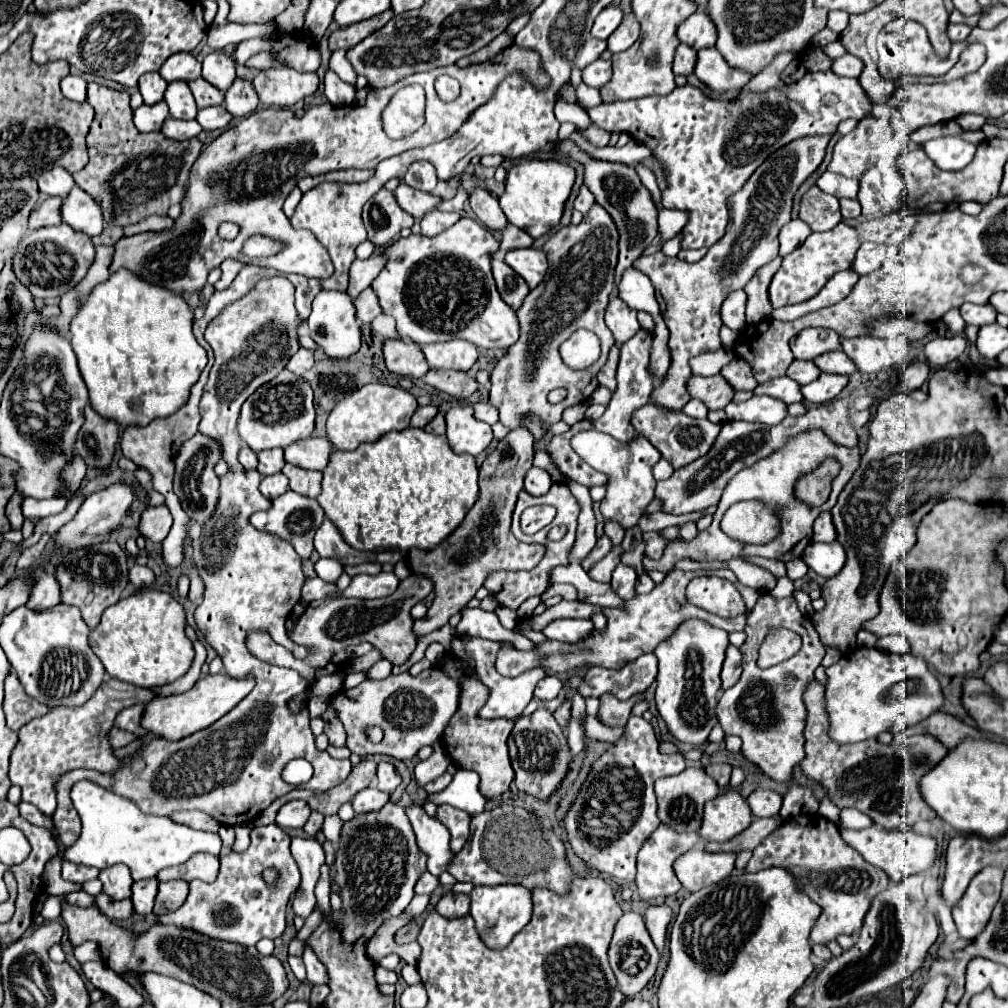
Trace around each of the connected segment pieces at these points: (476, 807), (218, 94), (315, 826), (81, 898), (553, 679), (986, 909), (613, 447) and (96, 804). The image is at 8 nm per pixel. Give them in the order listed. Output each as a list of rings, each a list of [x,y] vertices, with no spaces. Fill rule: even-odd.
[[[458,767],[452,779],[452,785],[448,785],[448,789],[444,789],[440,795],[434,795],[434,801],[436,805],[448,803],[468,811],[470,815],[478,815],[486,807],[486,797],[478,791],[478,783],[480,779],[474,771]]]
[[[202,77],[196,79],[196,81],[190,81],[188,83],[190,89],[192,89],[192,95],[196,99],[196,105],[198,109],[204,109],[204,107],[212,107],[212,105],[222,105],[224,103],[224,93],[222,91],[216,91],[216,87],[212,87],[208,81],[204,81]]]
[[[312,811],[311,815],[303,827],[303,830],[310,836],[315,836],[317,832],[321,830],[324,822],[324,816],[317,812]]]
[[[86,891],[70,893],[70,895],[66,895],[66,899],[68,903],[76,903],[78,907],[88,907],[88,905],[92,905],[92,903],[94,903],[94,897],[92,897],[92,895],[88,895]]]
[[[546,675],[538,685],[536,685],[536,691],[534,691],[534,697],[544,701],[544,699],[554,699],[562,689],[562,681],[556,677],[556,675]]]
[[[986,867],[970,881],[964,897],[952,909],[954,923],[962,937],[974,939],[982,933],[986,923],[990,921],[994,905],[1000,899],[1002,877],[1002,869]]]
[[[584,431],[584,433],[574,435],[572,449],[588,465],[592,465],[600,473],[608,475],[606,497],[600,503],[600,511],[602,511],[604,519],[614,519],[624,529],[634,527],[638,523],[638,519],[642,517],[644,507],[654,499],[656,479],[652,475],[652,467],[660,461],[660,457],[662,457],[660,451],[656,451],[656,447],[644,435],[636,435],[632,441],[620,443],[600,431]]]
[[[78,781],[72,787],[72,803],[82,819],[82,833],[78,841],[66,849],[64,859],[76,861],[80,865],[92,865],[98,869],[124,863],[130,867],[132,879],[152,879],[158,871],[174,865],[182,865],[194,853],[212,853],[220,855],[222,841],[216,833],[196,831],[188,825],[180,825],[168,817],[146,815],[132,805],[132,801],[102,789],[92,781]]]

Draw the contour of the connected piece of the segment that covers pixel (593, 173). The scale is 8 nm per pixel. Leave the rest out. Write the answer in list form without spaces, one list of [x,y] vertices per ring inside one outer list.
[[[562,141],[560,151],[566,157],[576,159],[584,165],[586,187],[592,191],[594,201],[608,211],[608,215],[612,217],[612,221],[618,227],[618,233],[620,233],[620,241],[618,241],[620,253],[618,253],[618,267],[616,267],[616,283],[618,283],[622,273],[628,267],[632,267],[636,257],[640,257],[642,251],[646,249],[646,245],[650,245],[652,239],[658,235],[658,209],[650,197],[650,191],[642,185],[636,169],[632,169],[630,165],[596,161],[596,159],[588,157],[586,153],[582,153],[572,141]]]

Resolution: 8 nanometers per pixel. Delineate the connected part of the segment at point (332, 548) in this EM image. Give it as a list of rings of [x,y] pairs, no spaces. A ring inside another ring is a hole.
[[[324,521],[322,527],[316,531],[314,537],[314,547],[320,553],[320,557],[332,557],[342,561],[344,565],[360,565],[366,561],[380,561],[380,563],[398,563],[400,559],[404,559],[402,551],[384,551],[384,555],[380,553],[368,553],[368,551],[356,551],[352,549],[344,537],[340,535],[340,531],[336,529],[336,525],[332,525],[332,521]]]

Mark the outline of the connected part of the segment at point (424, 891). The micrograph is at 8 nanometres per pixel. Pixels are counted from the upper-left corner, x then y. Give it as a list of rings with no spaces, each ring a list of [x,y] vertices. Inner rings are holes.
[[[424,871],[422,877],[420,877],[418,883],[416,883],[416,893],[418,893],[418,895],[430,895],[436,887],[438,887],[438,879],[432,877],[428,871]]]

